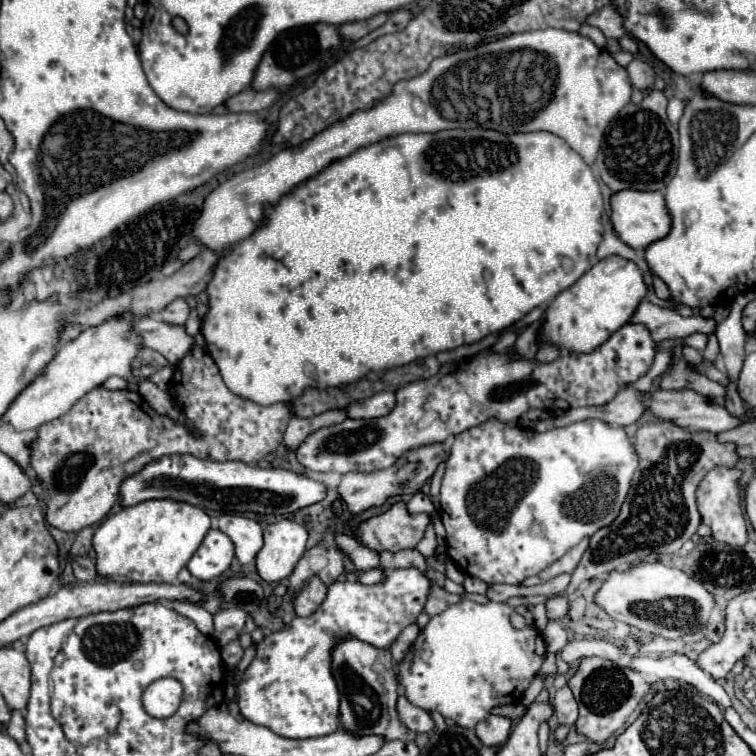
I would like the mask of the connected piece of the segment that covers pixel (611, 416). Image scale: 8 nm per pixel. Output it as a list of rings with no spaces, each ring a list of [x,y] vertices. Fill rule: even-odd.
[[[625,388],[611,402],[607,402],[607,406],[599,406],[591,410],[595,412],[595,418],[599,416],[599,420],[611,426],[629,426],[635,424],[645,412],[641,394],[643,392],[639,392],[637,388]]]

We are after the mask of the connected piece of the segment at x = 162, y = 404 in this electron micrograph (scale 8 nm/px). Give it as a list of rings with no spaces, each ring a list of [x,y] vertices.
[[[141,380],[141,382],[139,382],[139,394],[141,394],[141,396],[149,402],[149,406],[151,406],[153,410],[157,410],[159,414],[167,414],[167,416],[175,418],[177,422],[185,422],[183,414],[175,408],[171,396],[169,396],[165,390],[157,388],[157,384],[153,384],[151,380]]]

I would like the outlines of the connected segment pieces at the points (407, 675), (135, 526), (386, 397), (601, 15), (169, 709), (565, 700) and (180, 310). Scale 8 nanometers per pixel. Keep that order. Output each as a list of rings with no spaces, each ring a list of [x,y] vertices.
[[[461,600],[459,604],[449,606],[445,612],[433,616],[411,646],[405,660],[397,664],[399,682],[405,688],[407,698],[423,710],[435,710],[445,718],[453,718],[463,728],[475,728],[481,720],[487,720],[491,710],[497,706],[521,702],[523,692],[529,688],[543,664],[543,654],[547,654],[547,648],[541,632],[535,628],[535,622],[531,630],[531,610],[527,606],[517,606],[517,612],[523,614],[527,622],[523,630],[511,626],[511,612],[515,612],[515,608],[509,604],[477,604],[471,600]]]
[[[147,500],[135,506],[127,506],[117,514],[107,516],[93,536],[95,548],[95,568],[101,578],[127,578],[129,582],[175,582],[177,574],[187,566],[205,534],[211,528],[209,516],[197,506],[185,502],[163,502],[163,500]]]
[[[379,392],[347,408],[349,418],[381,418],[395,408],[395,392]]]
[[[613,4],[603,6],[601,10],[593,12],[587,18],[587,24],[599,26],[607,38],[623,38],[627,34],[627,30],[623,26],[623,16],[617,12],[617,8]]]
[[[161,678],[143,692],[143,706],[149,716],[167,718],[177,712],[183,696],[183,688],[173,678]]]
[[[567,686],[555,692],[553,708],[555,708],[555,716],[559,720],[555,736],[557,736],[557,740],[563,740],[567,736],[569,728],[575,724],[575,718],[577,718],[577,702],[575,702],[575,698]]]
[[[175,298],[163,312],[161,312],[161,316],[163,316],[163,320],[165,322],[179,322],[179,324],[185,324],[185,320],[187,320],[187,316],[189,316],[189,304],[185,302],[185,298]]]

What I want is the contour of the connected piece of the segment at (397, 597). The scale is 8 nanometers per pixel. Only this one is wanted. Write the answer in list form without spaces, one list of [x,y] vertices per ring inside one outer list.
[[[395,568],[385,572],[385,578],[379,584],[365,586],[359,582],[335,582],[329,586],[329,592],[323,604],[313,616],[293,618],[291,626],[267,634],[257,646],[257,656],[251,666],[243,672],[239,684],[239,712],[253,724],[267,726],[279,736],[285,738],[317,738],[327,736],[339,728],[339,688],[331,674],[331,652],[333,648],[347,638],[363,640],[375,648],[391,648],[401,630],[409,624],[415,624],[417,616],[423,612],[431,590],[431,580],[417,568]]]

